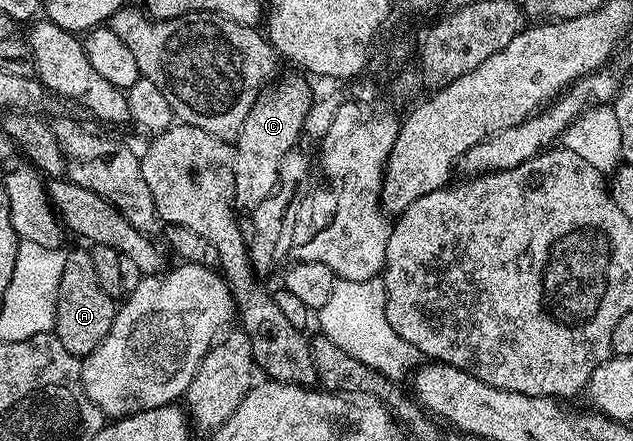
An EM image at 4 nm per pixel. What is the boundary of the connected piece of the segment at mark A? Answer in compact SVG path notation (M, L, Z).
M90 250L67 251L65 273L61 273L61 285L57 293L57 313L53 334L69 349L69 353L77 356L88 355L105 341L109 329L113 329L113 321L117 310L116 300L105 289L101 289L101 281L97 281L97 273L93 269Z

